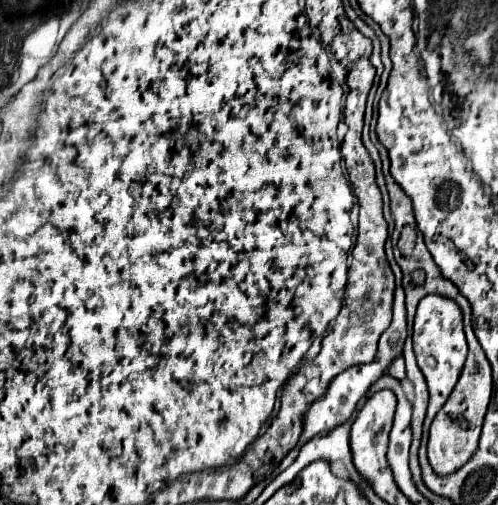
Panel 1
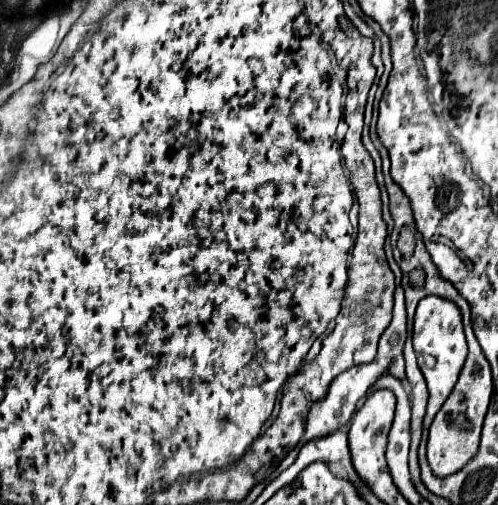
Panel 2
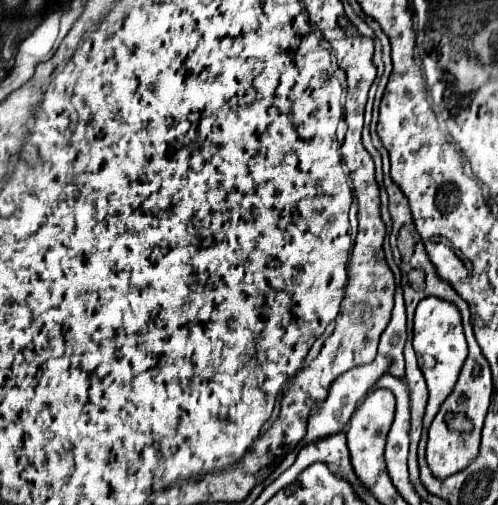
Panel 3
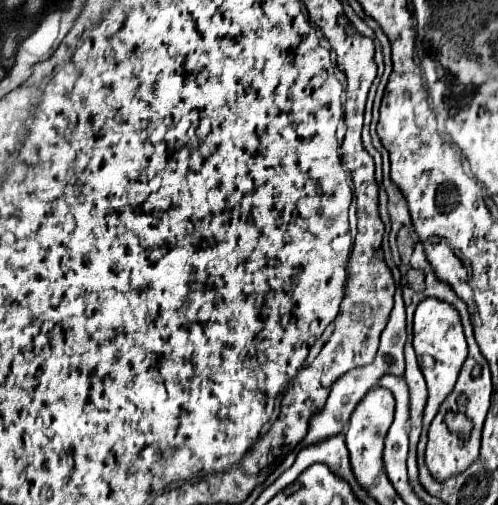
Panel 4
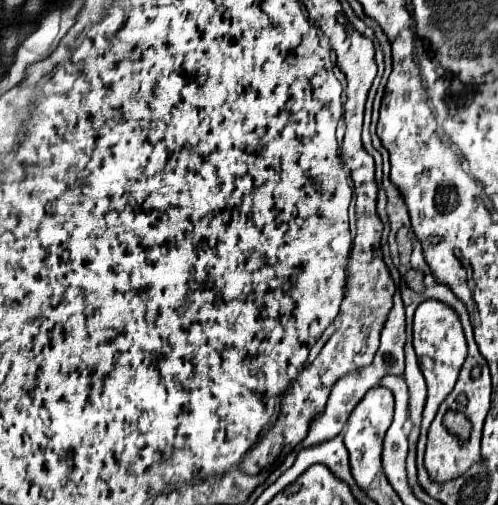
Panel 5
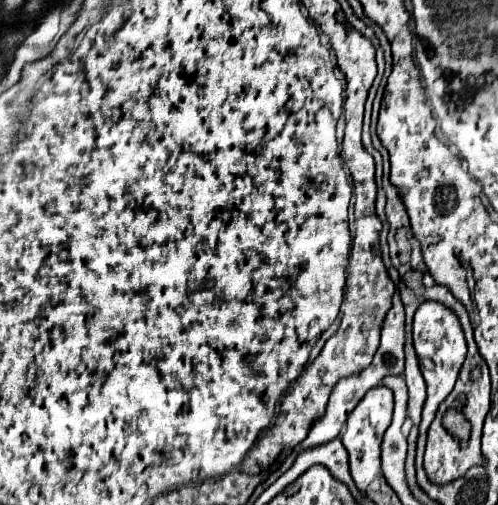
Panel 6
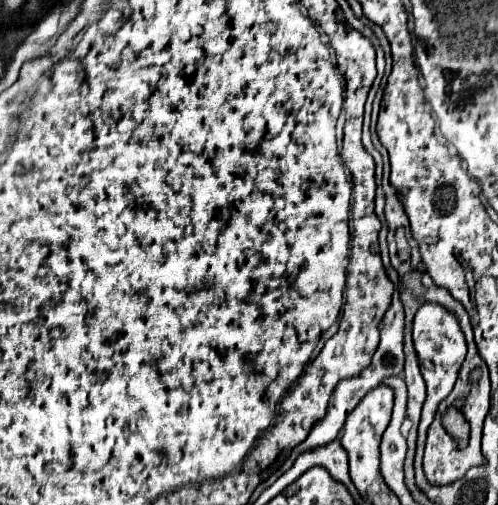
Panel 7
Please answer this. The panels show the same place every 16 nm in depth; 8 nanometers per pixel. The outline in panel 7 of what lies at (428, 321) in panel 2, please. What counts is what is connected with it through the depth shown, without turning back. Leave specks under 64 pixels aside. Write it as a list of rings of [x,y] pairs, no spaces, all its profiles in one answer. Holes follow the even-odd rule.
[[[432,302],[422,304],[414,316],[412,336],[414,336],[416,354],[420,360],[420,370],[428,386],[428,396],[436,388],[442,388],[442,394],[446,398],[448,396],[446,388],[452,392],[454,382],[458,378],[458,370],[466,358],[466,340],[464,340],[464,334],[460,332],[460,324],[456,316],[452,316],[452,312],[446,312],[446,308],[440,304],[432,304]]]

